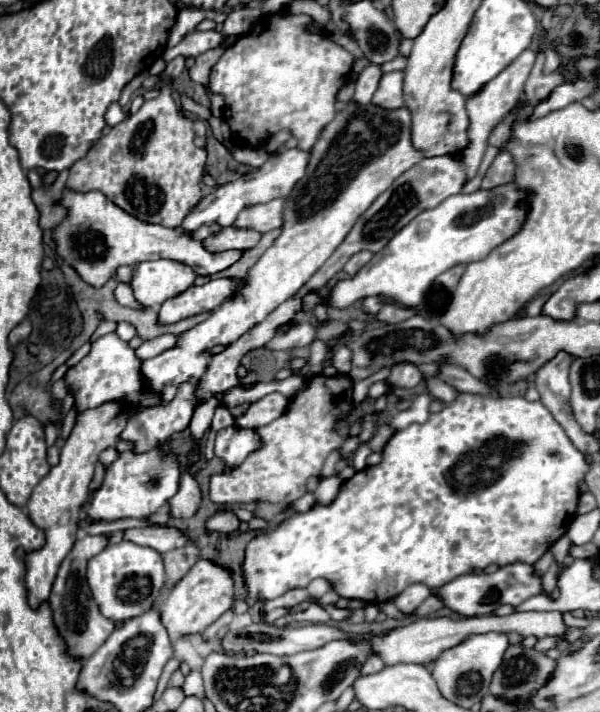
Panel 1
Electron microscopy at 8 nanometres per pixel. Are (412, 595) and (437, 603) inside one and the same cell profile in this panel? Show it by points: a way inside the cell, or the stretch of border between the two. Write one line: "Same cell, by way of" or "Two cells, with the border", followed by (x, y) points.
Two cells, with the border (413, 616), (415, 610), (417, 610), (417, 608), (427, 598), (429, 598), (431, 594), (434, 594), (435, 592)

